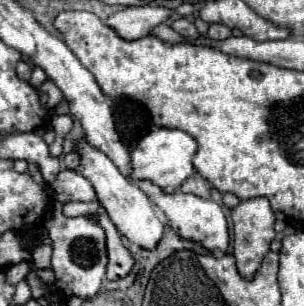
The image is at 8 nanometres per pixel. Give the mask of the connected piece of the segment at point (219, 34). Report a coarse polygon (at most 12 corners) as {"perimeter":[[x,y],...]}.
{"perimeter":[[221,23],[209,25],[209,39],[227,39],[231,29]]}

